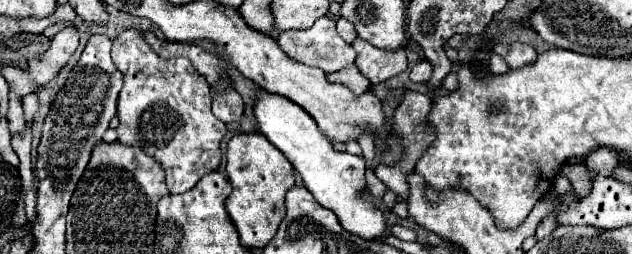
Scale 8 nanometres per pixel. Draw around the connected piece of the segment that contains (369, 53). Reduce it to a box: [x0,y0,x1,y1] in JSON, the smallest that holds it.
[352,39,408,85]

